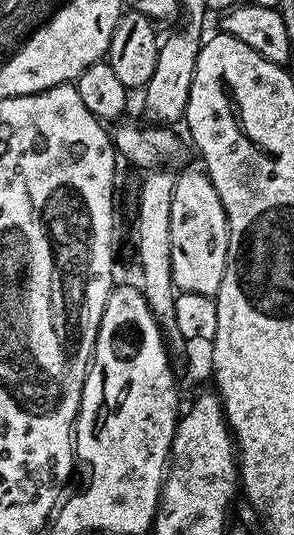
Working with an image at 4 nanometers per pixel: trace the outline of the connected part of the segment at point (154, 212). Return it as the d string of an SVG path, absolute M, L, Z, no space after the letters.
M148 173L140 185L140 199L136 203L136 257L140 260L140 281L142 292L150 311L155 315L161 330L169 342L181 340L178 327L174 323L174 303L177 290L170 275L170 203L174 203L176 177L168 173Z

